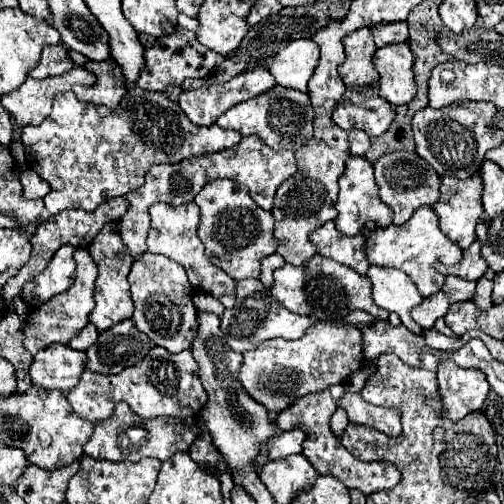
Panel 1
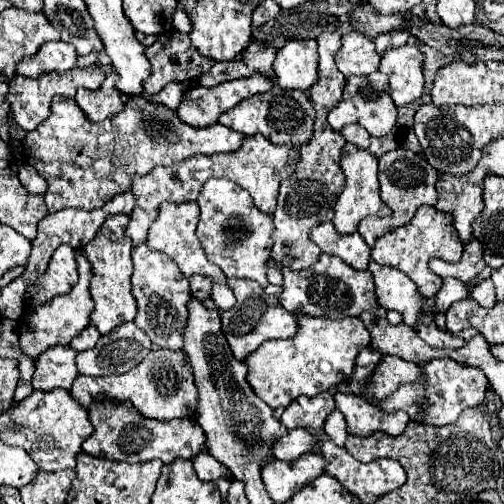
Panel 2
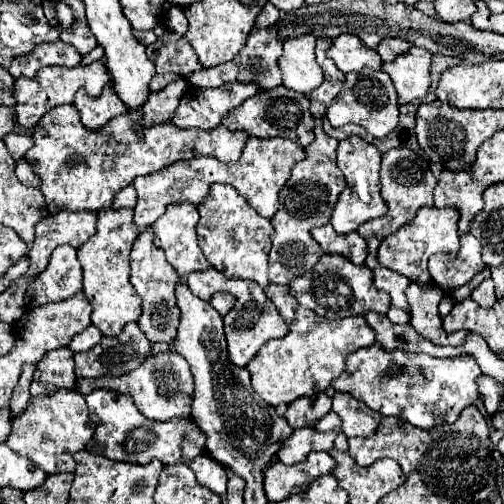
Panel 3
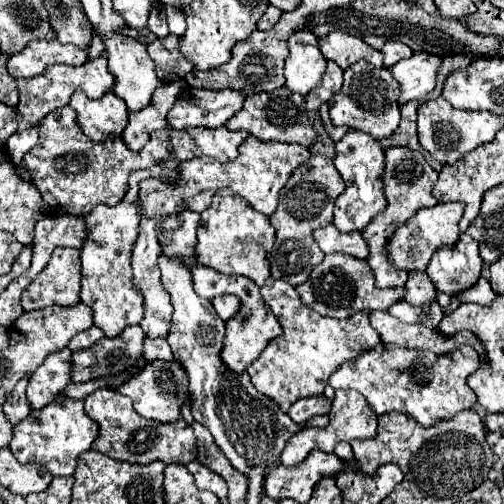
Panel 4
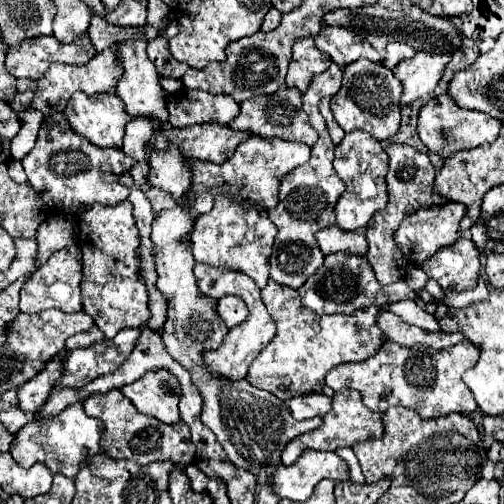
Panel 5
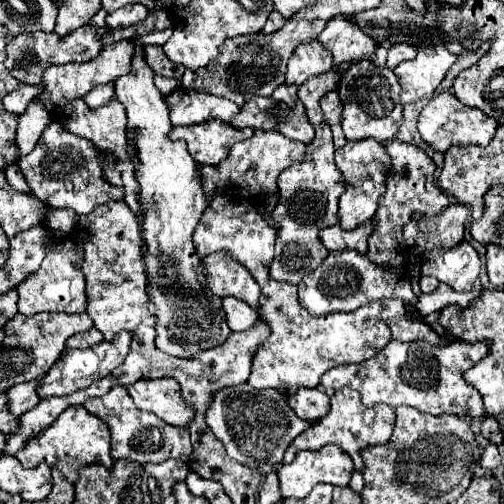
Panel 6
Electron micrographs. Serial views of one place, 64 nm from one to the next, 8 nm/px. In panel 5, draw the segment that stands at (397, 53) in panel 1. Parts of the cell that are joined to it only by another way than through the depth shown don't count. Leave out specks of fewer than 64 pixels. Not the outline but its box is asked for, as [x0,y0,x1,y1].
[394,52,450,104]

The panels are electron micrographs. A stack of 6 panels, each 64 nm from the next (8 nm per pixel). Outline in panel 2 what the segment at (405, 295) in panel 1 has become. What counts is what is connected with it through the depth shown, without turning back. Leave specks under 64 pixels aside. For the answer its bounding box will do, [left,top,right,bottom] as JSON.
[368,260,420,326]

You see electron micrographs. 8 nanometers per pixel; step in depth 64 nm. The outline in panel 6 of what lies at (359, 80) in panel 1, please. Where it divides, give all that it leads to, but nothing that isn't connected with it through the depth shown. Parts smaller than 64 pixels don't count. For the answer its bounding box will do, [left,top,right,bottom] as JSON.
[318,14,376,64]

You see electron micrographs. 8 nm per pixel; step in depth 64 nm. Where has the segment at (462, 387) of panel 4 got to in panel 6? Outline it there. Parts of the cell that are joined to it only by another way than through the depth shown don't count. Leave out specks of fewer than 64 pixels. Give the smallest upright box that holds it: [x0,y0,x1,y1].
[320,340,488,418]

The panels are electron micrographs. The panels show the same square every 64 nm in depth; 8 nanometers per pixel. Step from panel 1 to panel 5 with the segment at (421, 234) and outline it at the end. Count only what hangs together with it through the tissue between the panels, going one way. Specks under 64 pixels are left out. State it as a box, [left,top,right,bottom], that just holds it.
[396,202,464,264]

